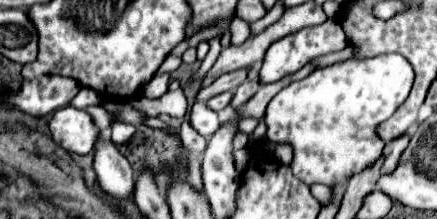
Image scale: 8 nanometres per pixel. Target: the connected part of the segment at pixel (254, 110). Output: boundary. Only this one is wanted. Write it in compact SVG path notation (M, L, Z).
M305 64L299 72L287 76L287 78L275 82L275 84L265 84L265 86L261 86L259 92L257 92L249 102L245 102L243 106L239 106L239 116L261 120L261 118L263 118L263 112L265 112L265 108L267 108L267 104L271 102L271 98L273 98L277 92L281 92L285 86L289 86L291 82L303 80L309 72L313 72L313 66L311 66L311 64Z

